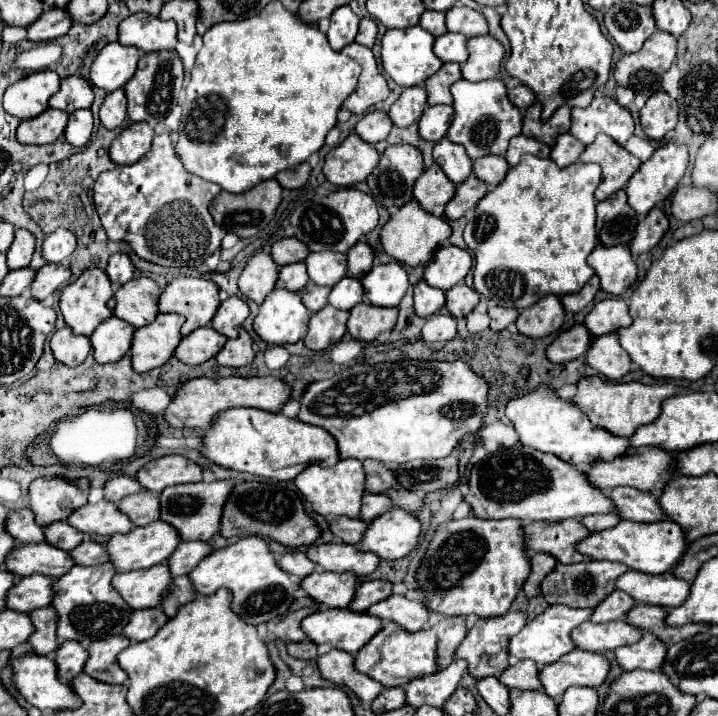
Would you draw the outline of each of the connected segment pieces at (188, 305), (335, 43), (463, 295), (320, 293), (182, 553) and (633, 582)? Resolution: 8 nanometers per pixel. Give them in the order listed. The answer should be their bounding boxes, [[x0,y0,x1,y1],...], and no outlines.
[[160,278,220,336],[326,6,360,50],[446,284,480,318],[300,282,332,312],[168,542,212,578],[616,570,690,608]]

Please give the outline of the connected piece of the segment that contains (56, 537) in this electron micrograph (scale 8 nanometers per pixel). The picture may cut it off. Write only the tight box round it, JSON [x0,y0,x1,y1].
[44,522,84,544]

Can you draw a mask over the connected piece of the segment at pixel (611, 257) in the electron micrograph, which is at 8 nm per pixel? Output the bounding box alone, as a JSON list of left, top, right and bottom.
[588,246,638,296]

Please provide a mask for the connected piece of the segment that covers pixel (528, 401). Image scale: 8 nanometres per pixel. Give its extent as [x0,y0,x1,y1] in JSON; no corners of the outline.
[506,386,630,466]

